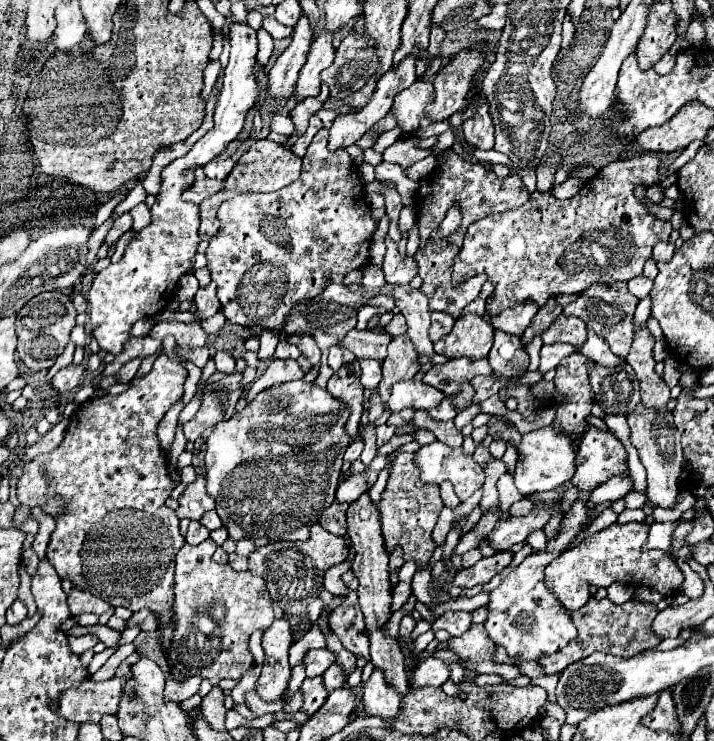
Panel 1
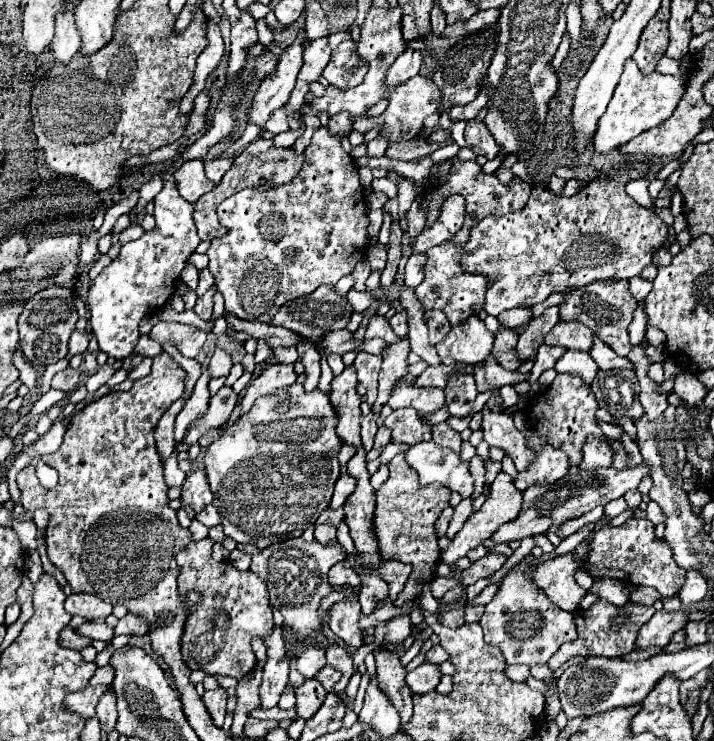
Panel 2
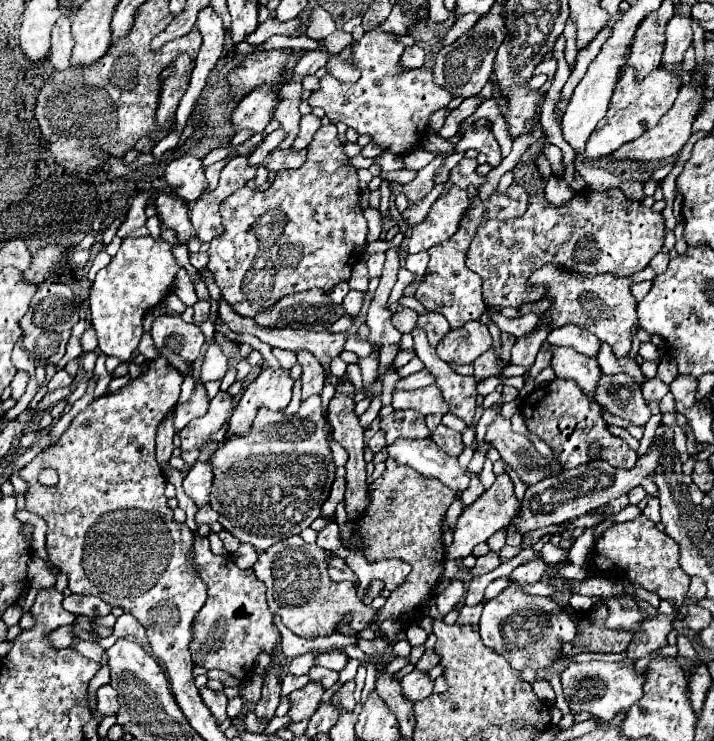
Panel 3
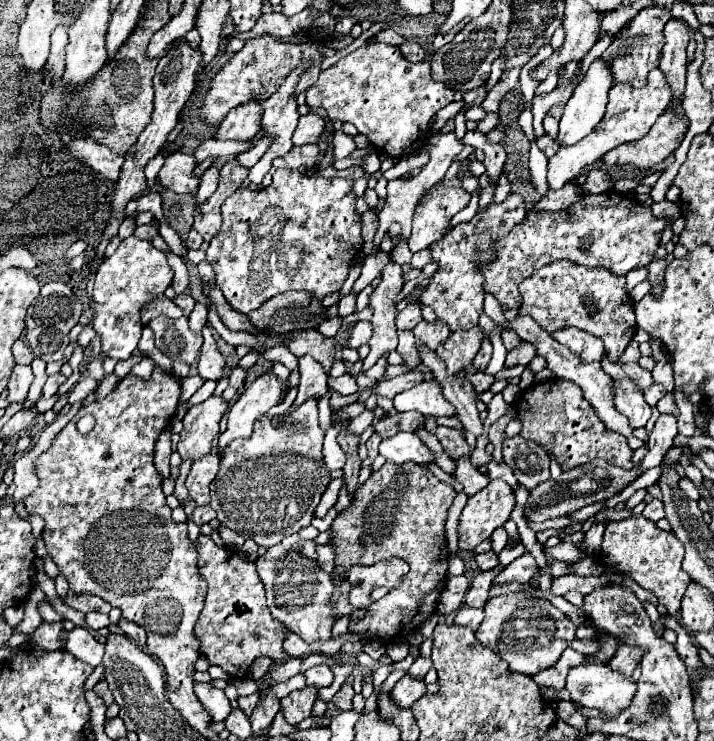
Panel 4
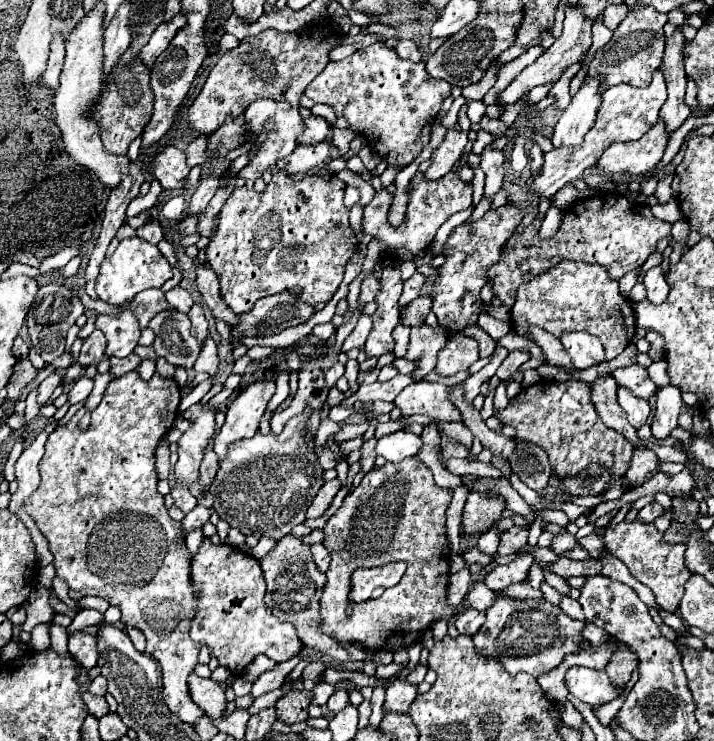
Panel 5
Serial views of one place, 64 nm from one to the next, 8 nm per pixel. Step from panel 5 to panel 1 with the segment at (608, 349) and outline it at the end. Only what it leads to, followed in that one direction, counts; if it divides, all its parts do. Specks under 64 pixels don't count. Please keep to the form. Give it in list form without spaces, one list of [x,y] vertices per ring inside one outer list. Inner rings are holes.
[[[612,282],[612,284],[592,284],[584,292],[578,294],[578,298],[570,304],[564,306],[564,316],[576,316],[586,322],[590,330],[594,330],[598,336],[602,336],[612,352],[620,358],[626,358],[632,346],[634,330],[632,330],[632,316],[636,310],[638,298],[628,292],[626,282]]]

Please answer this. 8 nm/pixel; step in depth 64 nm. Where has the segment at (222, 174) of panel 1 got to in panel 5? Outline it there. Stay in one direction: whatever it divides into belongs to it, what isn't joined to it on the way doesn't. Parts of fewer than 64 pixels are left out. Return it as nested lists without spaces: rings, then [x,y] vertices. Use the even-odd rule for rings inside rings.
[[[204,176],[202,182],[198,184],[192,200],[190,200],[190,206],[188,206],[188,214],[200,214],[204,212],[204,208],[208,206],[208,202],[212,200],[212,196],[216,194],[220,182],[216,176]]]

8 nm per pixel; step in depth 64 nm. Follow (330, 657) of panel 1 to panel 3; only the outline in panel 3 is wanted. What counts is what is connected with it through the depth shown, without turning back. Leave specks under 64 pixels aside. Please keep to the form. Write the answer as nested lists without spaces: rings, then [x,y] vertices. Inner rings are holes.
[[[308,652],[308,654],[302,654],[302,656],[294,658],[294,660],[286,666],[286,672],[288,672],[288,674],[308,674],[308,670],[314,666],[314,656],[316,656],[316,654]]]

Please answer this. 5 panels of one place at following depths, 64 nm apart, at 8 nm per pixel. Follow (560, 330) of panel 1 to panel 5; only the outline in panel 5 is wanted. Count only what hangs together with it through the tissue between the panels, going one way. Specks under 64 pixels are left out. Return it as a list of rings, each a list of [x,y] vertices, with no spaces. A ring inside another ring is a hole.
[[[568,332],[568,334],[562,334],[560,342],[562,342],[564,350],[568,352],[568,356],[572,358],[574,368],[578,368],[578,370],[604,362],[604,348],[602,348],[600,340],[592,334]]]

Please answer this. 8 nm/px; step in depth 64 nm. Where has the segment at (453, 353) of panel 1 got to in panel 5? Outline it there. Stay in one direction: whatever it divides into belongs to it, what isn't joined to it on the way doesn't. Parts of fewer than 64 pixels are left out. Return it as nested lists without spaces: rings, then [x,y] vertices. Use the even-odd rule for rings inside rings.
[[[454,334],[438,352],[438,364],[434,372],[438,376],[454,376],[462,370],[468,370],[478,358],[478,342],[474,338]]]

